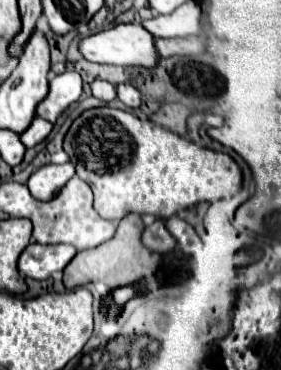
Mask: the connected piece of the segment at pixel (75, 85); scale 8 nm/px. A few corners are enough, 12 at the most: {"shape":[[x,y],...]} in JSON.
{"shape":[[53,75],[37,117],[55,123],[81,97],[81,75]]}

